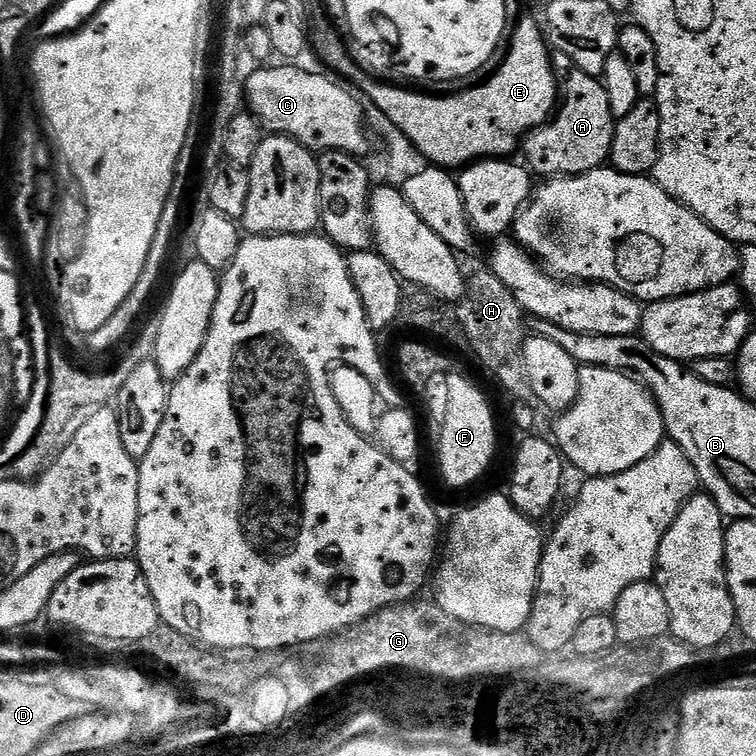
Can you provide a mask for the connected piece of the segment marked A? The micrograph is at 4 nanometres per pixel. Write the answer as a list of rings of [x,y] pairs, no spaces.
[[[569,67],[567,71],[568,73],[562,76],[562,95],[559,97],[554,115],[539,128],[532,129],[522,141],[523,163],[537,177],[540,175],[540,178],[577,176],[595,168],[602,168],[612,154],[614,115],[612,116],[612,100],[608,97],[607,90],[600,85],[601,81],[597,77],[586,74],[581,68]]]

